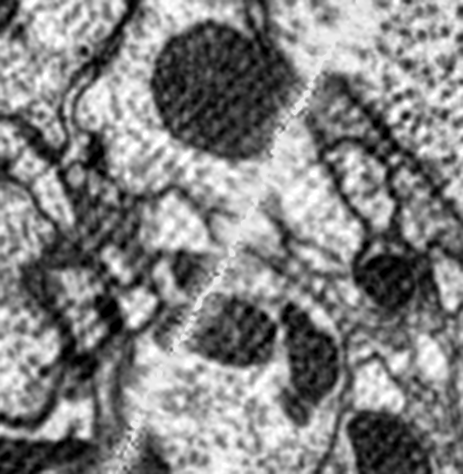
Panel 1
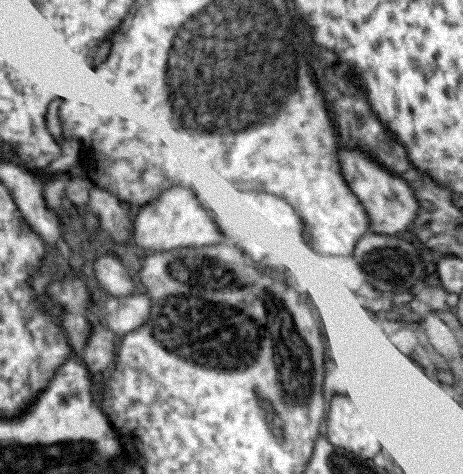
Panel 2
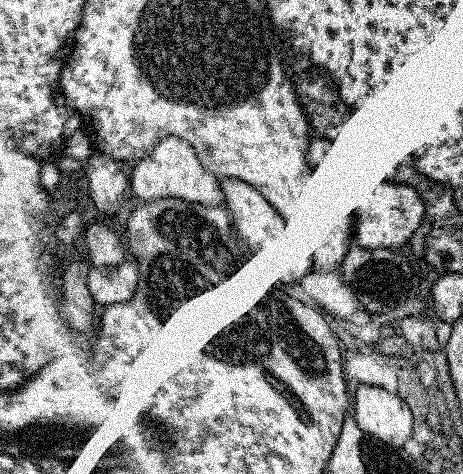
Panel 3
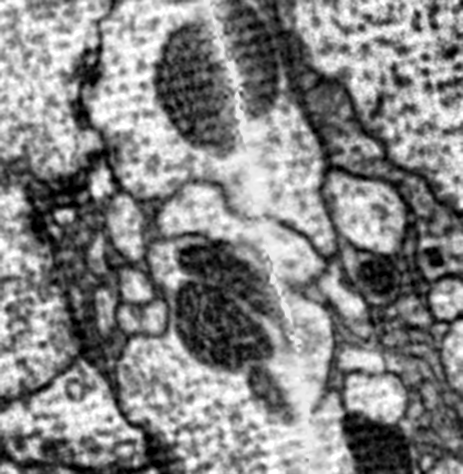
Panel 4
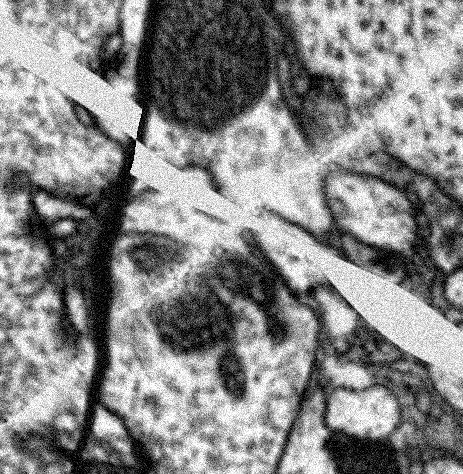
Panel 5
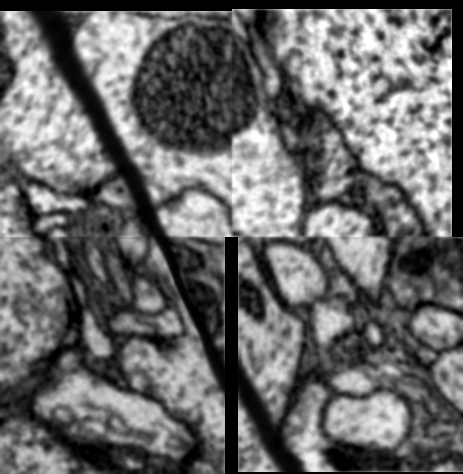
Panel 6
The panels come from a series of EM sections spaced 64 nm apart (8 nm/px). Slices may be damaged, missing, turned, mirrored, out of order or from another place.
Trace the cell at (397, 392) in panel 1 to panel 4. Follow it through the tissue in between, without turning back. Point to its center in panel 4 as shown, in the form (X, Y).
(383, 400)

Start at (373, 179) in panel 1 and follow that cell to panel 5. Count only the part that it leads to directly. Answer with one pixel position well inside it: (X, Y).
(377, 214)

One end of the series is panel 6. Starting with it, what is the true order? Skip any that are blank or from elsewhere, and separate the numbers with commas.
6, 5, 4, 3, 2, 1

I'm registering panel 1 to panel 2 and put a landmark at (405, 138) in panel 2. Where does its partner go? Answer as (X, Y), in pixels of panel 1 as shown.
(392, 131)

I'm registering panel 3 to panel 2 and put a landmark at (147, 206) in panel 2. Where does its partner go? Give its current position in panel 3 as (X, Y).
(140, 162)

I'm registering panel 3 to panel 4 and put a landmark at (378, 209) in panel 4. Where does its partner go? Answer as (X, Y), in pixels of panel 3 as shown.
(396, 215)

